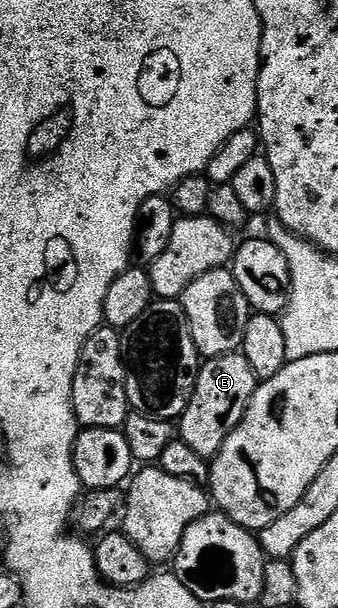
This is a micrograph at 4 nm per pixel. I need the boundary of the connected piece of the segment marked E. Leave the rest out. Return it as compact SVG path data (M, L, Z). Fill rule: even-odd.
M240 350L208 357L199 370L195 394L191 394L191 402L179 421L179 439L187 442L195 454L206 458L216 456L223 442L227 442L231 430L239 426L258 383L255 370L251 370L251 362L247 362Z

